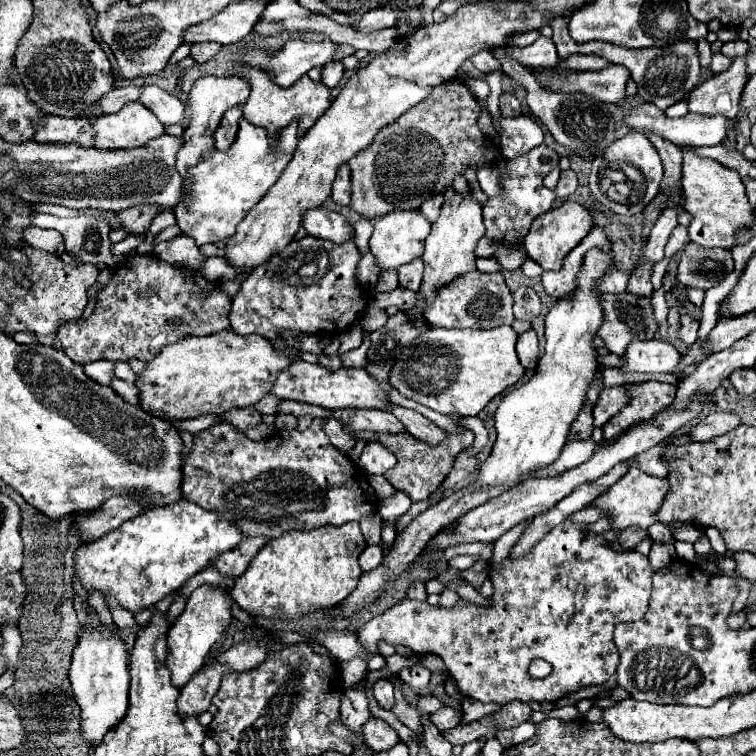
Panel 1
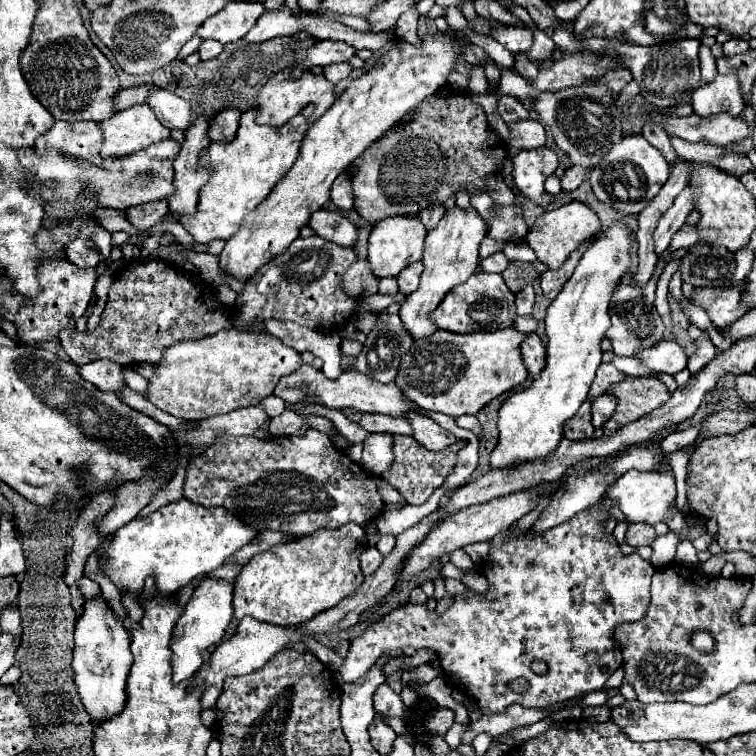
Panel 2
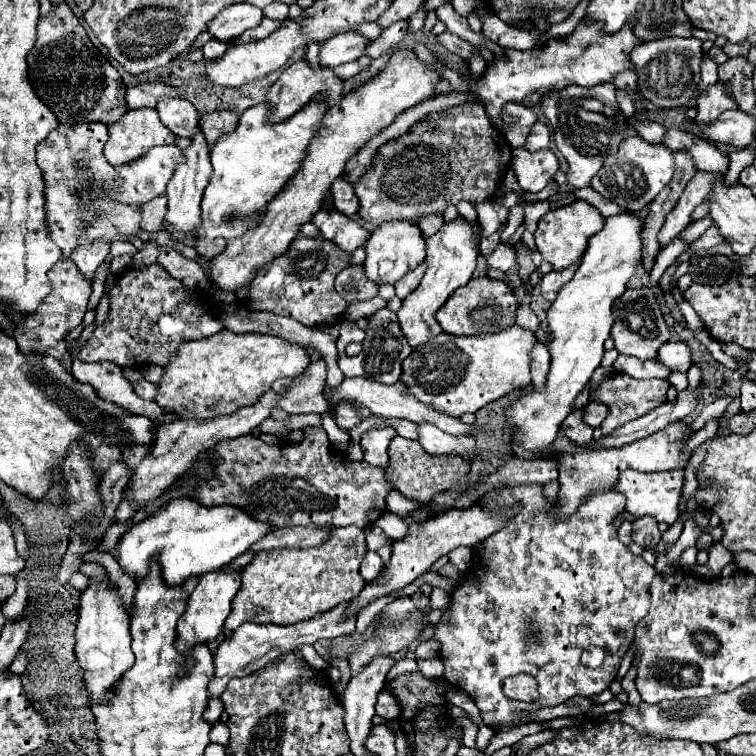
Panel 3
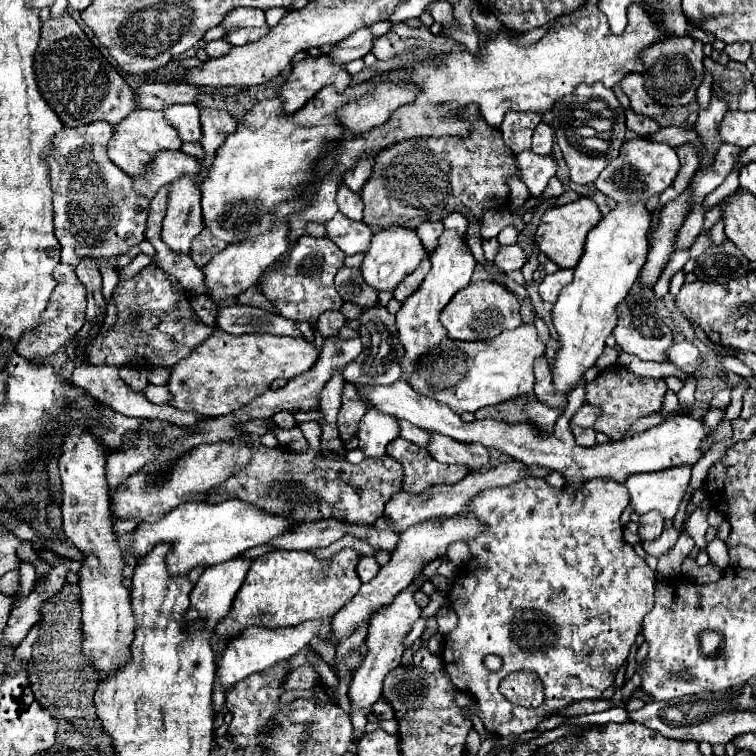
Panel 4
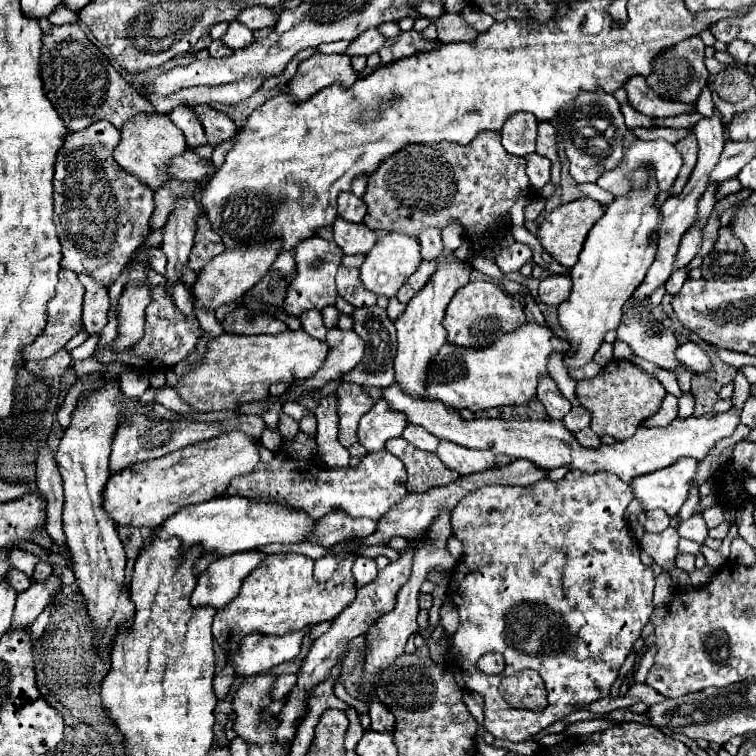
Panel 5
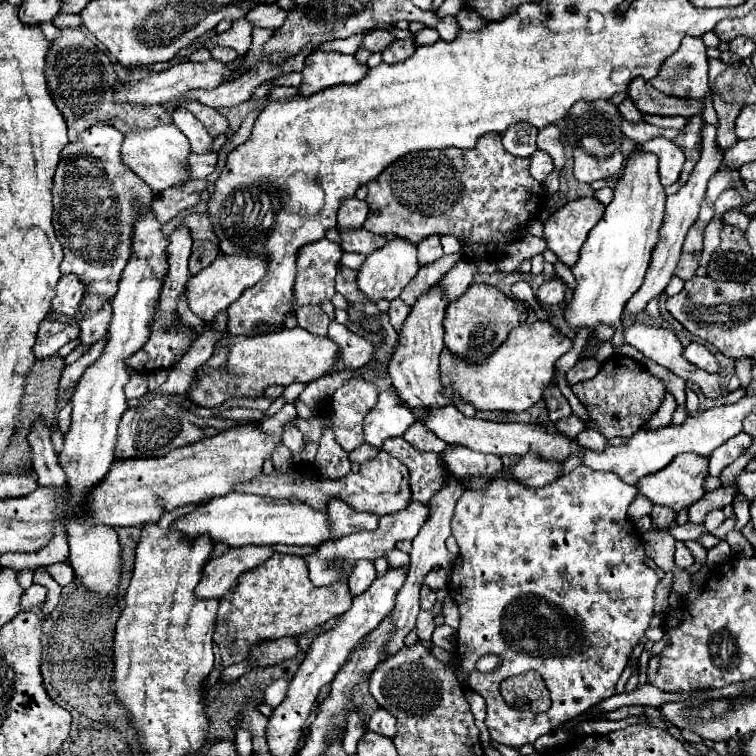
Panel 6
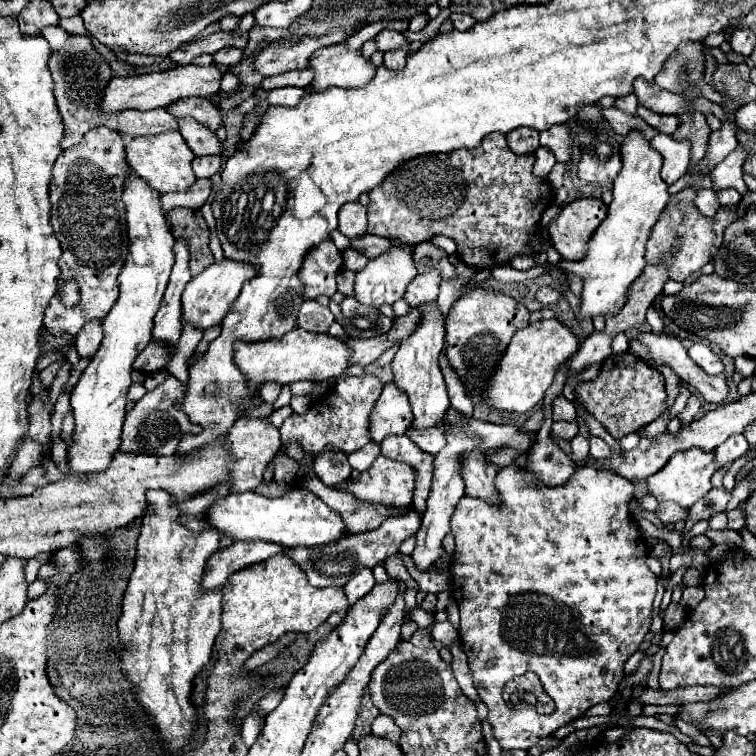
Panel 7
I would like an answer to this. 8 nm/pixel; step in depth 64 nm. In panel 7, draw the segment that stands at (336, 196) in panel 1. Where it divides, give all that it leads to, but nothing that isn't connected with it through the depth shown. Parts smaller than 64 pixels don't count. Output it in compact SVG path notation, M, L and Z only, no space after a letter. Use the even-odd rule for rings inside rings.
M348 202L338 212L338 230L348 238L366 234L366 206L360 202Z

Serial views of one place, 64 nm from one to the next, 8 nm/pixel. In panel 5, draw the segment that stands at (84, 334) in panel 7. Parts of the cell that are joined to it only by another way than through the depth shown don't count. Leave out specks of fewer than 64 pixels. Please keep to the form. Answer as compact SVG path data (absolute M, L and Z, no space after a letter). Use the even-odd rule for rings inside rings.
M88 272L80 274L80 282L86 288L82 322L84 322L84 328L90 334L94 334L94 332L100 332L108 322L108 308L110 308L108 290L104 290L104 286L100 286L100 282L96 282Z

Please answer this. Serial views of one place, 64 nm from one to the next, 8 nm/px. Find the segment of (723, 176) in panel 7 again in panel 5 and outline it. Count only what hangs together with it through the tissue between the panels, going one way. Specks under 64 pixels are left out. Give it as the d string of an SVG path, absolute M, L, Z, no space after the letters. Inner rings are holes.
M708 188L708 190L702 194L702 198L698 200L698 216L696 216L696 220L708 220L708 218L710 218L712 208L714 208L714 204L716 204L714 192L716 192L716 188Z

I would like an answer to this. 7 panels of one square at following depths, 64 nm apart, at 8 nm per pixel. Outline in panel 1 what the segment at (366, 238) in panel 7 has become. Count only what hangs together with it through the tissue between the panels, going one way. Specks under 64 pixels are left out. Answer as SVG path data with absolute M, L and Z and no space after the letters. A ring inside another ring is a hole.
M328 208L306 210L302 214L302 226L306 228L308 236L332 240L336 244L348 240L352 234L352 228L346 224L344 216L340 216L334 210L328 210Z

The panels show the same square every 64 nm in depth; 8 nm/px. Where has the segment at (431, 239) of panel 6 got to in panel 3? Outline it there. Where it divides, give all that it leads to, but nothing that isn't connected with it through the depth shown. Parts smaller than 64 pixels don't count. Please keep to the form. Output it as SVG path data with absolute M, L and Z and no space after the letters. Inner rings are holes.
M428 214L428 216L422 216L418 222L424 238L428 238L428 236L432 236L432 232L440 230L440 224L444 224L442 214Z

